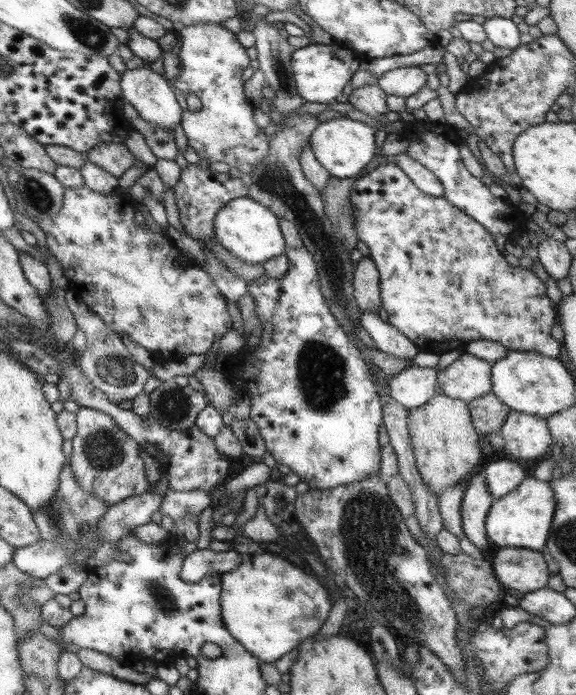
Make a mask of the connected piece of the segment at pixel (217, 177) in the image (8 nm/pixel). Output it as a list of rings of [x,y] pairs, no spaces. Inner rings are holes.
[[[199,164],[187,165],[181,170],[180,181],[174,189],[175,202],[179,208],[181,222],[186,228],[186,235],[190,235],[196,240],[214,240],[214,217],[218,210],[226,206],[227,202],[234,198],[246,197],[250,188],[246,187],[242,179],[232,178],[228,173],[218,173],[212,169],[202,169]]]

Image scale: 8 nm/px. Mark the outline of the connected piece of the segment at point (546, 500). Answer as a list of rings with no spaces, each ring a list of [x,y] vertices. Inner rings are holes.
[[[525,478],[516,490],[493,499],[486,518],[487,540],[498,548],[525,548],[541,551],[546,546],[554,518],[556,501],[549,482]]]

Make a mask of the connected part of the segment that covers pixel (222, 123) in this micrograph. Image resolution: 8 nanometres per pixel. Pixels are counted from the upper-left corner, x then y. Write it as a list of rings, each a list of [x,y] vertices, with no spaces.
[[[193,24],[185,26],[177,34],[182,37],[182,48],[173,86],[185,97],[196,94],[202,102],[197,114],[182,117],[180,130],[186,137],[186,143],[196,150],[200,158],[206,158],[210,163],[226,162],[243,174],[252,175],[254,167],[268,156],[271,144],[264,129],[256,125],[255,107],[246,98],[242,72],[250,66],[247,49],[240,45],[237,35],[222,24]]]

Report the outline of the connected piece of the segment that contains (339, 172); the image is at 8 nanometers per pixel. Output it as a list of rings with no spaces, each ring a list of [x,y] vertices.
[[[344,115],[338,119],[318,123],[318,126],[309,136],[309,144],[315,157],[332,177],[339,179],[352,178],[357,177],[376,154],[374,133],[372,126]]]

